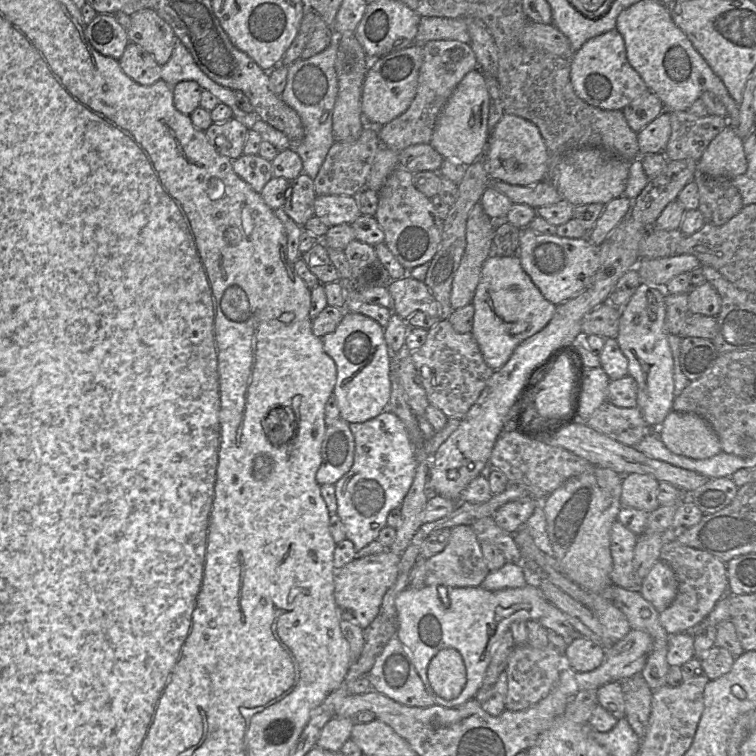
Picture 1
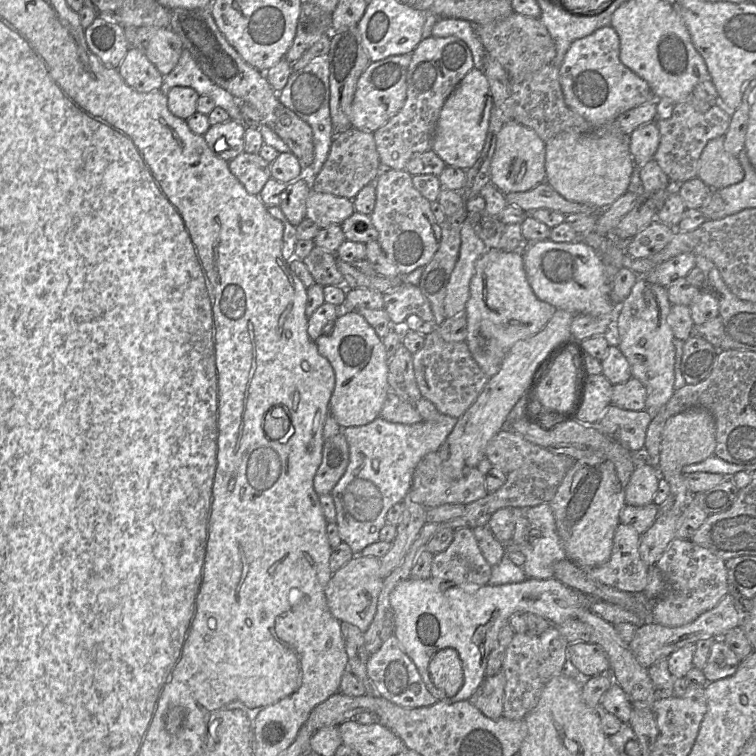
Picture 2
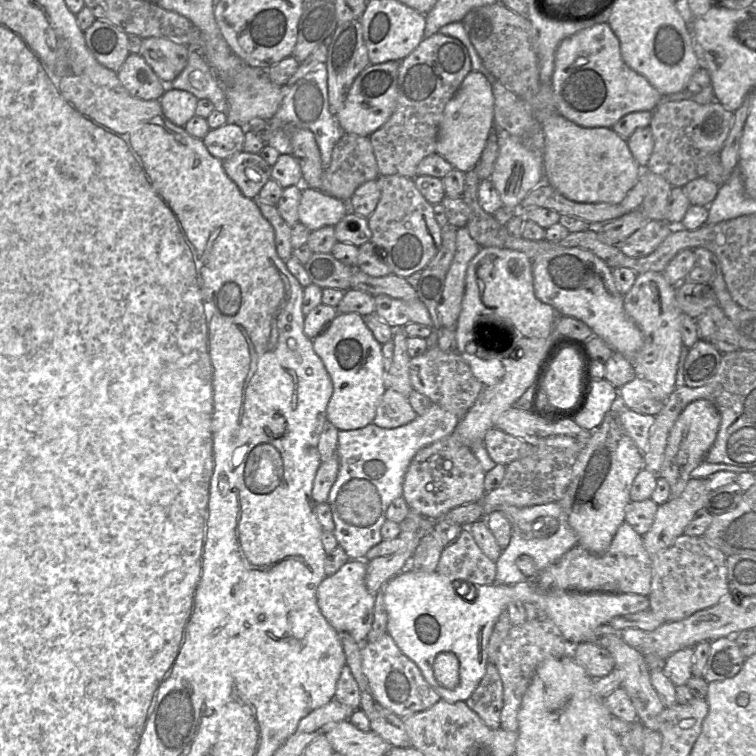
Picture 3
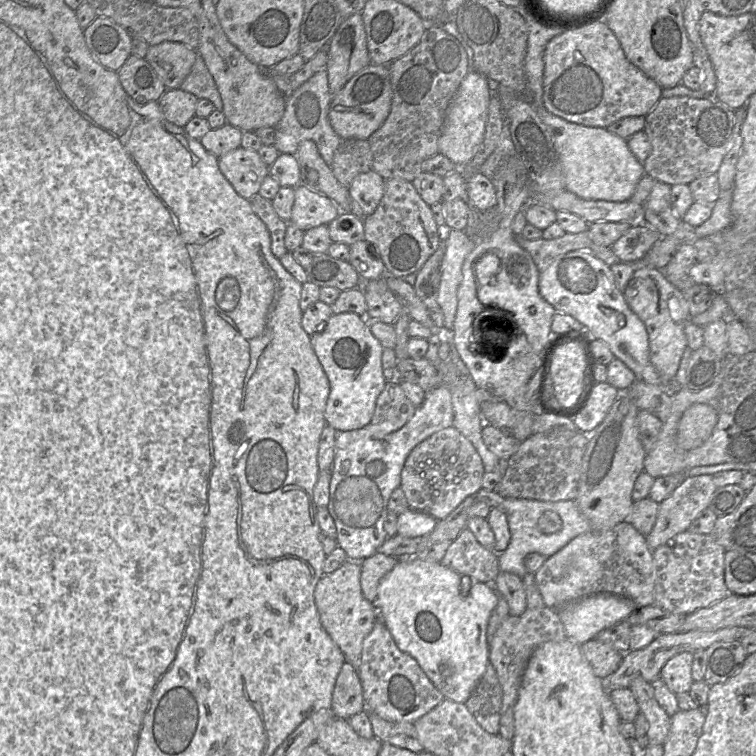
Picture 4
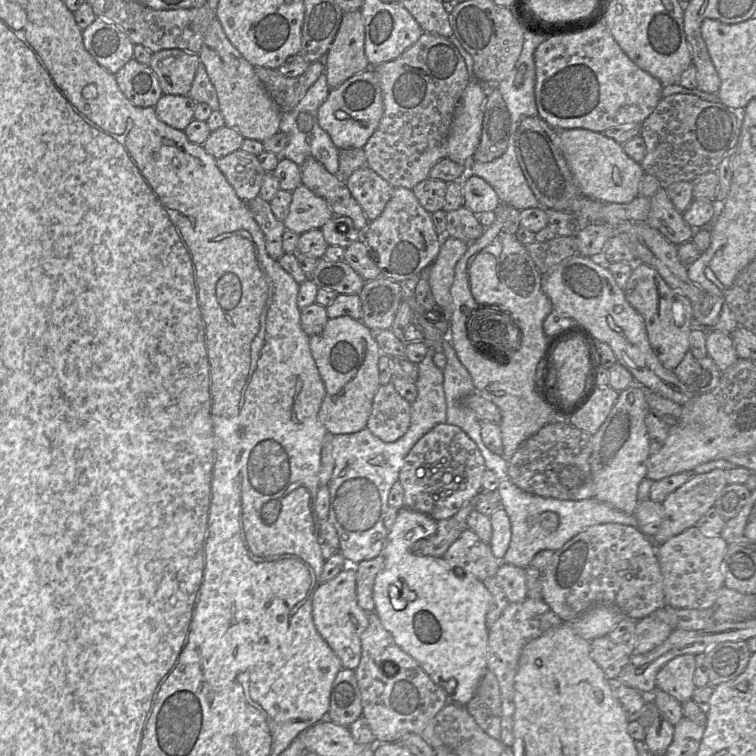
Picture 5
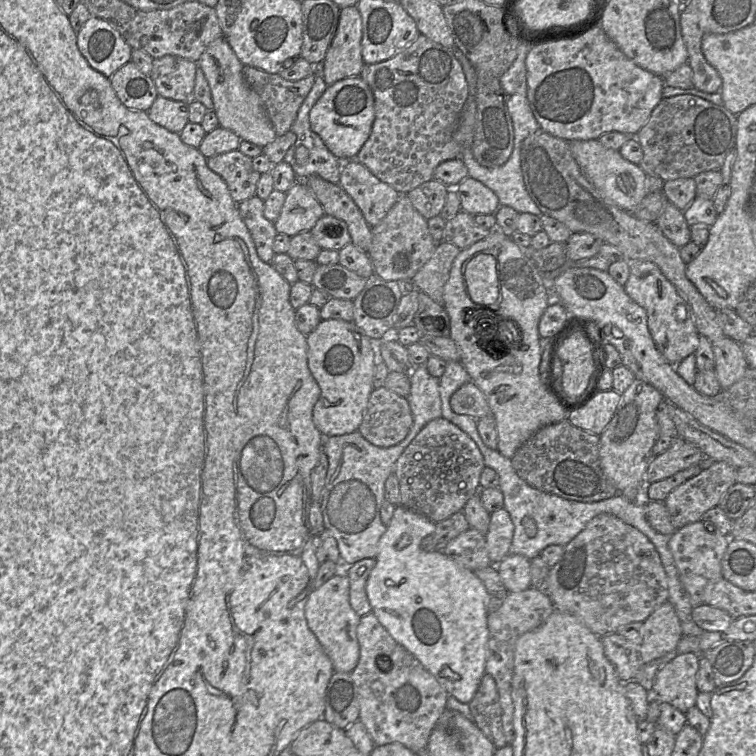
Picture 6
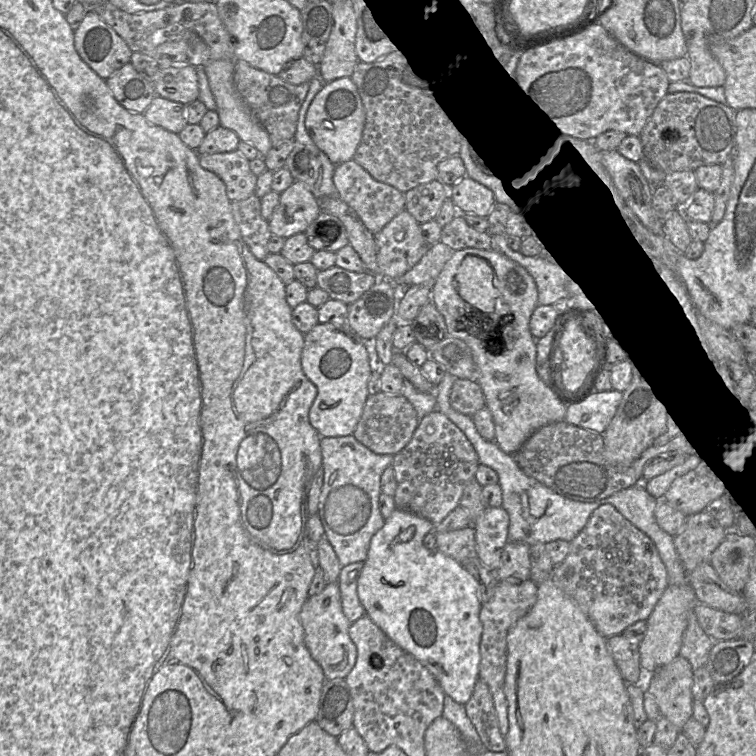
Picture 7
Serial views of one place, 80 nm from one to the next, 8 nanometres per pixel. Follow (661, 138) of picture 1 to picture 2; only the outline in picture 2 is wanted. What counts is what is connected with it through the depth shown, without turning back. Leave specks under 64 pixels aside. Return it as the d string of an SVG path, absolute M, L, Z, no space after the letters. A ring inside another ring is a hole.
M656 121L646 123L635 129L628 136L629 151L634 159L634 165L641 168L653 159L659 141L660 134Z

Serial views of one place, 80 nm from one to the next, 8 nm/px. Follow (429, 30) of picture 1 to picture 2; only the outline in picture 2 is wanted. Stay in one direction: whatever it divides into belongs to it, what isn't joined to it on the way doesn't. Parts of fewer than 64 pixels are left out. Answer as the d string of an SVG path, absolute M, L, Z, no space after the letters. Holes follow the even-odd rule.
M439 18L432 29L433 37L454 36L464 41L469 47L474 68L483 71L485 49L478 38L475 25L464 19Z

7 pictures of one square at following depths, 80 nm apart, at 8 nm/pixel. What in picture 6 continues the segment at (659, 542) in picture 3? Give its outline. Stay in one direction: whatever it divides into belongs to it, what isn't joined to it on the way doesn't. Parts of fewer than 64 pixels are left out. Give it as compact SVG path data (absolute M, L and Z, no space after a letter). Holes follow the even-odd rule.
M714 461L712 465L699 474L674 488L663 501L670 521L676 530L701 520L702 515L718 505L723 494L736 483L737 469L724 461Z

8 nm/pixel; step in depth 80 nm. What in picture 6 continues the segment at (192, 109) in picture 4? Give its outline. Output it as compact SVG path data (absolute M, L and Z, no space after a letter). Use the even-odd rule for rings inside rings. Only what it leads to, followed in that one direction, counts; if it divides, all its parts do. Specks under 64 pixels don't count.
M158 95L147 114L154 123L179 134L189 122L189 102L175 101Z

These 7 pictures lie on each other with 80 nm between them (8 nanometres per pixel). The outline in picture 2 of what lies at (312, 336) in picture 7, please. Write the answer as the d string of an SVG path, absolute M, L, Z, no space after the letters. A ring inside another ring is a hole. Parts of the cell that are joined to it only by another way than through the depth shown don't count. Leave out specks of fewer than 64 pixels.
M349 311L337 317L333 329L315 340L318 352L331 364L335 387L329 401L329 412L341 428L363 426L380 415L390 388L388 362L382 339L357 312Z

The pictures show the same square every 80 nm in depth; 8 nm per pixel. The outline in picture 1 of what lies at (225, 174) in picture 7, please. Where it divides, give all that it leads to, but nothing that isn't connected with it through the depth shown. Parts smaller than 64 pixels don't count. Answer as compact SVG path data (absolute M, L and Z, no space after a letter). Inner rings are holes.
M244 153L234 159L232 165L234 171L259 193L273 177L271 161L259 154Z

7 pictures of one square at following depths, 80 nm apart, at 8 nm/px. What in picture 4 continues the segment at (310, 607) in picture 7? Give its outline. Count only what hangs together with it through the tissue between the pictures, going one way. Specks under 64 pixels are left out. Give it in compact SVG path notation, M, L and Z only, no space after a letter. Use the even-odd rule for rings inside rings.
M346 561L331 574L323 575L314 591L315 604L324 629L339 646L346 661L356 668L361 660L363 641L378 618L374 603L368 601L361 590L361 561Z

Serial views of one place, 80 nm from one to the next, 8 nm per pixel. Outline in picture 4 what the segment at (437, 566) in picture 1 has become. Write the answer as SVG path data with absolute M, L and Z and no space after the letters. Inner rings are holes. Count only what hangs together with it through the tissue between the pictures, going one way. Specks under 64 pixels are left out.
M467 527L448 547L440 563L459 574L492 585L500 572L498 554L481 545Z

